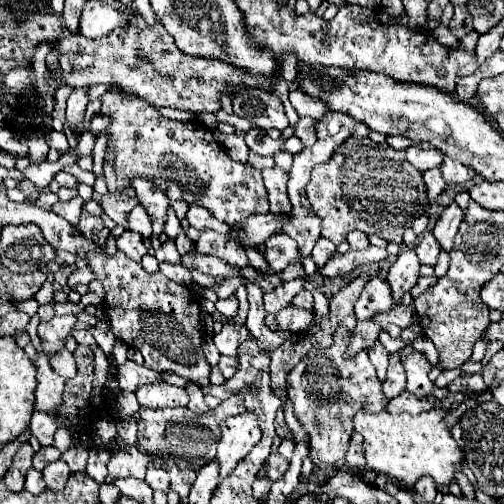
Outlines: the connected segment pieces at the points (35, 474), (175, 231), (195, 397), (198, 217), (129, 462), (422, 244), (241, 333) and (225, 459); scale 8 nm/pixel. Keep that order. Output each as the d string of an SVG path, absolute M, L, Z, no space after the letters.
M31 468L29 472L27 472L27 480L25 480L25 490L29 490L31 494L41 494L43 492L43 488L45 488L45 480L43 480L43 474L39 472L39 470L35 470L35 468Z
M169 210L169 214L167 214L167 220L164 224L164 231L171 240L175 240L177 236L179 236L179 232L183 230L181 226L181 222L177 218L175 212L173 210Z
M187 386L187 394L189 394L189 404L187 404L189 410L193 410L197 414L203 414L209 410L203 402L203 392L197 386Z
M191 204L189 206L189 212L187 212L187 220L193 228L197 230L203 230L203 228L211 228L219 234L227 234L231 228L225 224L225 222L219 222L213 214L209 214L207 210L203 210L203 206L195 206Z
M135 446L119 450L117 454L111 456L107 468L109 468L109 476L111 478L139 478L143 480L147 474L147 464L151 462L149 454L139 452Z
M433 232L423 234L421 240L419 240L419 244L415 246L415 252L417 252L419 260L421 260L423 264L429 264L429 266L435 266L437 256L439 256L439 250L441 250L441 246L439 246L439 242L435 242Z
M233 322L223 324L223 330L213 336L217 350L223 356L237 356L237 346L249 338L249 328Z
M245 410L243 414L231 416L221 424L221 440L217 448L217 462L221 478L229 476L231 470L241 462L251 448L261 440L261 428L257 414Z

